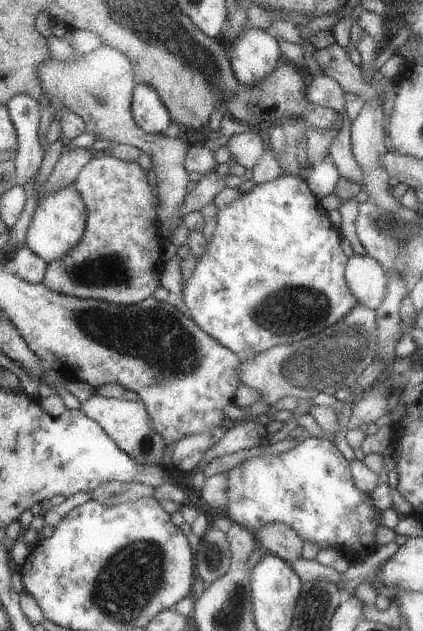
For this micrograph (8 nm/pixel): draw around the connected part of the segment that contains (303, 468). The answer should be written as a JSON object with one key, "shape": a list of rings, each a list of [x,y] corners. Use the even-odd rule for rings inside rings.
{"shape":[[[310,436],[300,441],[294,448],[280,455],[258,455],[244,461],[235,469],[225,472],[228,482],[227,517],[248,528],[252,533],[266,524],[286,524],[304,540],[318,543],[321,549],[332,547],[342,551],[350,561],[361,560],[372,549],[377,548],[375,533],[380,523],[375,521],[378,509],[372,503],[371,494],[356,487],[349,461],[342,456],[336,446],[326,438]]]}

